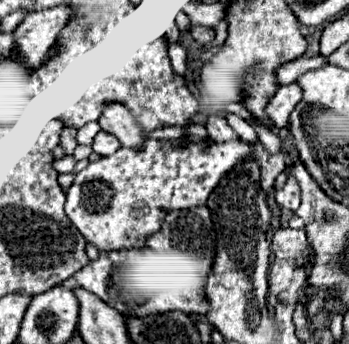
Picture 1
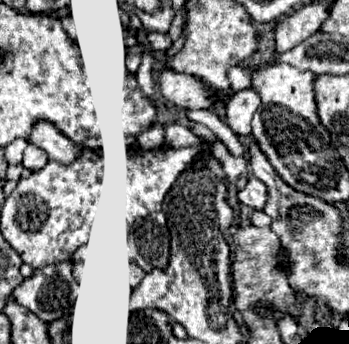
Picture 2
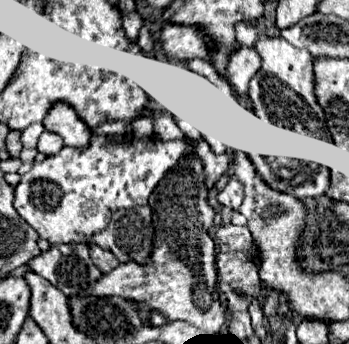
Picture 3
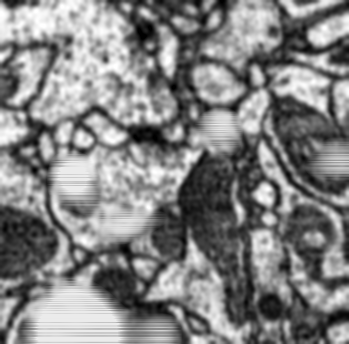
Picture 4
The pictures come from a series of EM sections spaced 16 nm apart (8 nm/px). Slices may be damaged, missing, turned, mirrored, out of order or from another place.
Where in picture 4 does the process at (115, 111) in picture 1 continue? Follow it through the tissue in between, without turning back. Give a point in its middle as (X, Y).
(111, 134)

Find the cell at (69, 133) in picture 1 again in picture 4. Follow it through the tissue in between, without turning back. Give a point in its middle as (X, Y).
(47, 148)

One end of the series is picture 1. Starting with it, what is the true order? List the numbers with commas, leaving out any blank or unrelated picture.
1, 3, 2, 4

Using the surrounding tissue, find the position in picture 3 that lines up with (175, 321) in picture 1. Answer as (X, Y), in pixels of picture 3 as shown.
(114, 306)

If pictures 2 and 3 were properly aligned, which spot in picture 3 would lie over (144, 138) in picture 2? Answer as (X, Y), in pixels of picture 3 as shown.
(138, 125)

